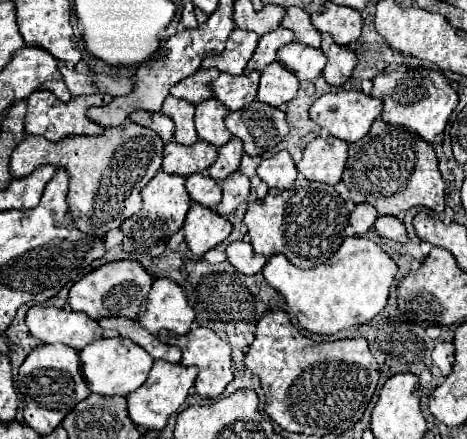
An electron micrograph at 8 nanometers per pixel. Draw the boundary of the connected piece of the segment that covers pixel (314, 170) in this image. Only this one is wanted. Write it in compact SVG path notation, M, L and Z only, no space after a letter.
M316 137L304 149L304 157L298 163L298 171L312 181L336 185L342 177L348 157L348 143L336 137Z

